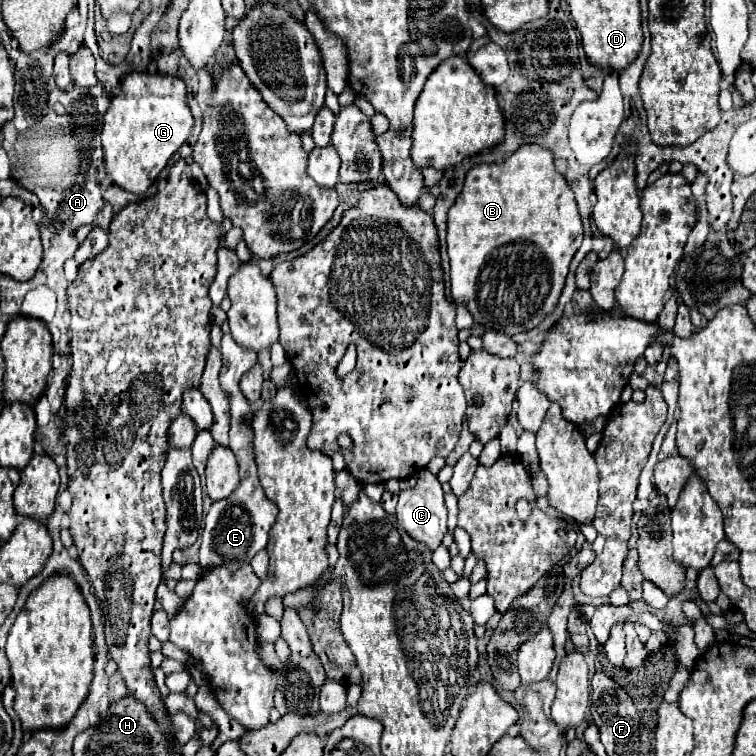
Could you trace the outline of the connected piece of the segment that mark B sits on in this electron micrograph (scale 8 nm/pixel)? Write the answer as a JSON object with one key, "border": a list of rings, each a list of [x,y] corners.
{"border":[[[526,144],[526,146],[520,146],[508,160],[504,160],[500,164],[474,166],[464,180],[464,188],[462,188],[460,196],[456,198],[456,204],[448,212],[448,238],[446,238],[446,242],[448,242],[448,256],[450,256],[450,294],[452,294],[452,300],[456,304],[464,304],[470,310],[470,314],[474,316],[476,324],[484,326],[486,330],[504,332],[508,336],[536,328],[556,308],[558,298],[560,298],[562,288],[564,288],[566,274],[568,274],[568,264],[582,244],[582,222],[580,222],[580,214],[576,208],[576,200],[574,200],[574,194],[572,194],[570,186],[566,184],[564,176],[556,172],[552,152],[538,146],[538,144]]]}

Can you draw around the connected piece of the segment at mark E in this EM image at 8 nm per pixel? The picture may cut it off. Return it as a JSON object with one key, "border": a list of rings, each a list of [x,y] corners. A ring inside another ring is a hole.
{"border":[[[230,334],[222,338],[220,352],[222,352],[222,362],[224,362],[220,370],[220,386],[224,394],[228,396],[228,404],[230,404],[230,450],[234,452],[238,460],[240,484],[236,492],[232,492],[232,496],[220,502],[214,502],[208,510],[204,530],[202,530],[202,544],[200,544],[200,566],[204,570],[210,570],[214,566],[226,566],[226,568],[236,570],[242,564],[248,564],[260,550],[266,548],[268,530],[276,522],[276,512],[278,512],[276,504],[272,504],[268,498],[262,500],[262,486],[258,480],[258,468],[252,454],[252,424],[250,422],[252,422],[254,412],[238,388],[242,374],[248,372],[252,364],[258,362],[258,358],[254,352],[240,348],[232,340]]]}

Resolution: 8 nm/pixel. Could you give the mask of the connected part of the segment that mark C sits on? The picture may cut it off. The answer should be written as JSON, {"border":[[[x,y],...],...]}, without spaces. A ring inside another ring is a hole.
{"border":[[[422,470],[418,474],[418,482],[414,488],[400,492],[400,502],[396,508],[396,518],[400,520],[400,528],[408,532],[414,540],[426,544],[430,550],[436,550],[446,534],[446,506],[444,506],[444,492],[438,478],[430,470]]]}

